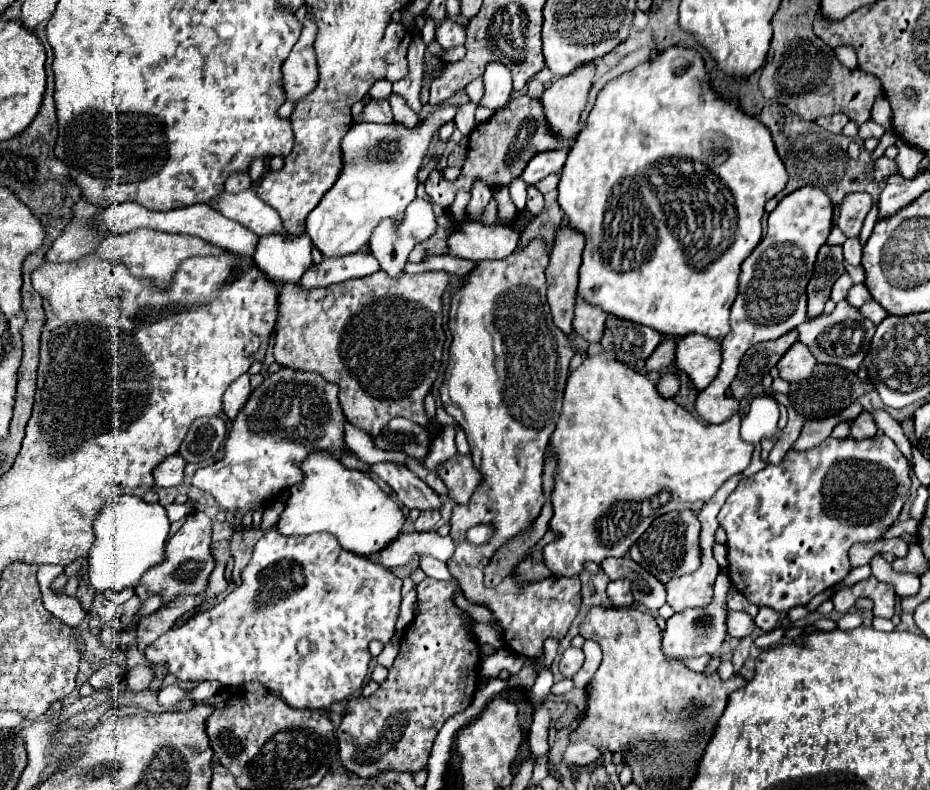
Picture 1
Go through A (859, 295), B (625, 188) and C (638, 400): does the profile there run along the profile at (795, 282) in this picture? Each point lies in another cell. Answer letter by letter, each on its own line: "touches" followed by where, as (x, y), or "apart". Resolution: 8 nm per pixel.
A: apart
B: touches (738, 288)
C: touches (718, 423)

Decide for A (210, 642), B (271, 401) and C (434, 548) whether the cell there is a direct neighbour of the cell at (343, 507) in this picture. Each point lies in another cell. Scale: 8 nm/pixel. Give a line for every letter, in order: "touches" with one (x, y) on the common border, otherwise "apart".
A: touches (328, 532)
B: touches (306, 455)
C: touches (387, 546)

